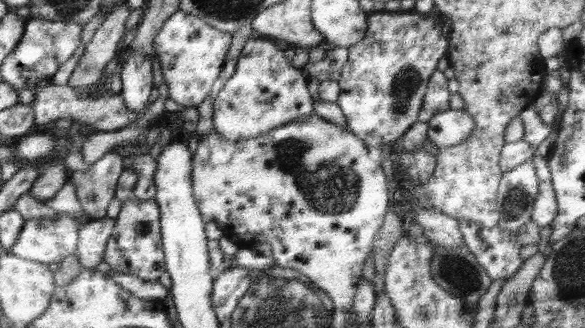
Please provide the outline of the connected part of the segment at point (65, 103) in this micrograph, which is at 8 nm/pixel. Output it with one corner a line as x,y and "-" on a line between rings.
50,79
38,81
32,88
35,88
35,91
37,91
32,109
34,110
34,121
38,125
67,119
74,123
74,126
93,127
97,132
104,132
124,128
129,126
131,122
135,122
135,119
138,119
135,113
131,113
127,109
121,94
113,92
103,96
91,94
88,98
80,99
74,87
71,87
69,84
57,86
50,83

